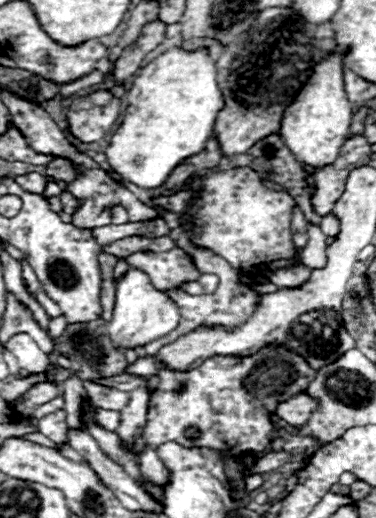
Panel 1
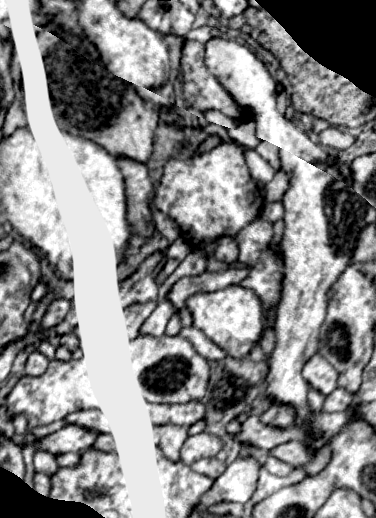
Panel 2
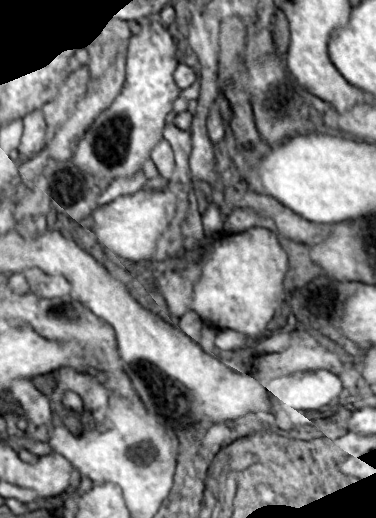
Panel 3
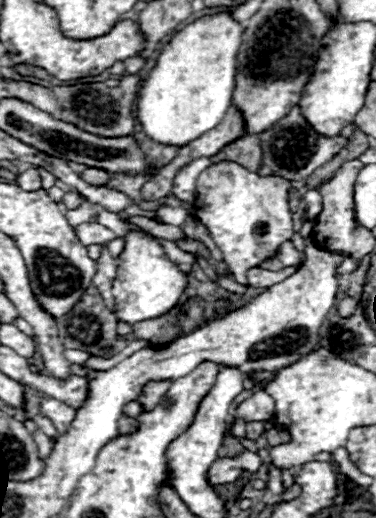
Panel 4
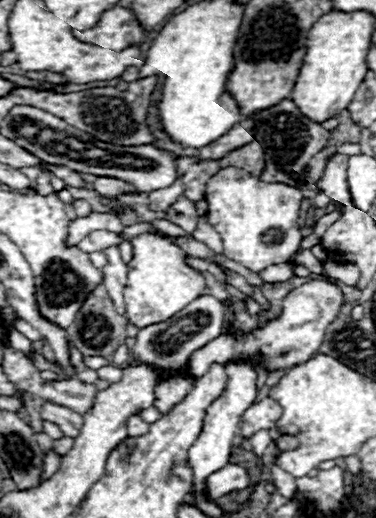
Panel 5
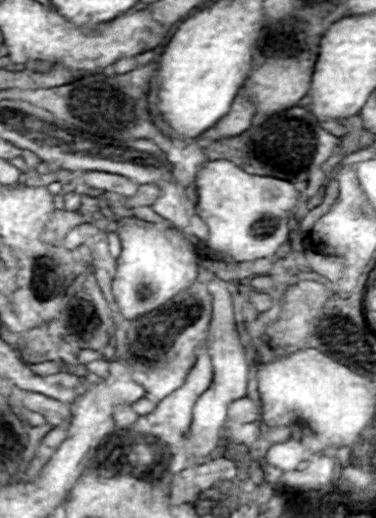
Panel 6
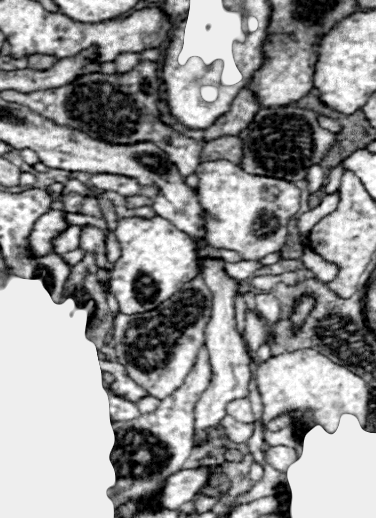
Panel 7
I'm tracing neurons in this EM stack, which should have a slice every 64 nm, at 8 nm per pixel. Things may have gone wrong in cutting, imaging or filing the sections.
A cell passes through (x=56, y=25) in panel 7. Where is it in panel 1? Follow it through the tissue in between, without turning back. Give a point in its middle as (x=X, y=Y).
(x=16, y=26)

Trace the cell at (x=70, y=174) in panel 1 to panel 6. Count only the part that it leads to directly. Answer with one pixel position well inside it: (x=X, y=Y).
(x=110, y=183)

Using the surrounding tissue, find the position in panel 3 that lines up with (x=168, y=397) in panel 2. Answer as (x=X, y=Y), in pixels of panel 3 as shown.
(x=94, y=134)

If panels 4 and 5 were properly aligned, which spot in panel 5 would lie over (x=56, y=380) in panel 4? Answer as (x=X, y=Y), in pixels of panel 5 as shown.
(x=67, y=387)

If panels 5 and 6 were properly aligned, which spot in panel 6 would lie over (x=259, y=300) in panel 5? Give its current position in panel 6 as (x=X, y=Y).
(x=248, y=293)

